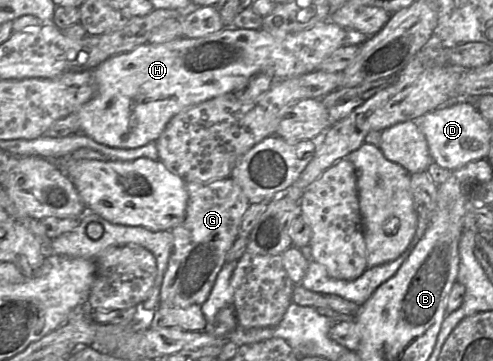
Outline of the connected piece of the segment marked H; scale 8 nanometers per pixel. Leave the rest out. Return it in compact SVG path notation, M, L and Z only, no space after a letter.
M327 20L302 31L296 33L288 33L284 37L275 37L269 32L262 29L251 30L235 28L234 26L227 26L220 31L200 38L186 38L183 36L162 44L150 44L148 42L141 44L129 52L120 53L110 57L94 69L94 76L97 83L97 92L91 100L89 100L76 112L80 121L79 131L93 138L98 143L115 148L137 148L150 142L155 142L155 140L161 135L169 121L175 115L191 106L200 104L204 101L210 100L226 93L231 93L232 91L241 88L252 76L257 73L263 72L268 74L273 78L274 84L275 81L297 77L317 70L318 66L325 58L327 58L336 49L345 44L345 36L346 29L337 25L336 23L333 23L330 20Z

